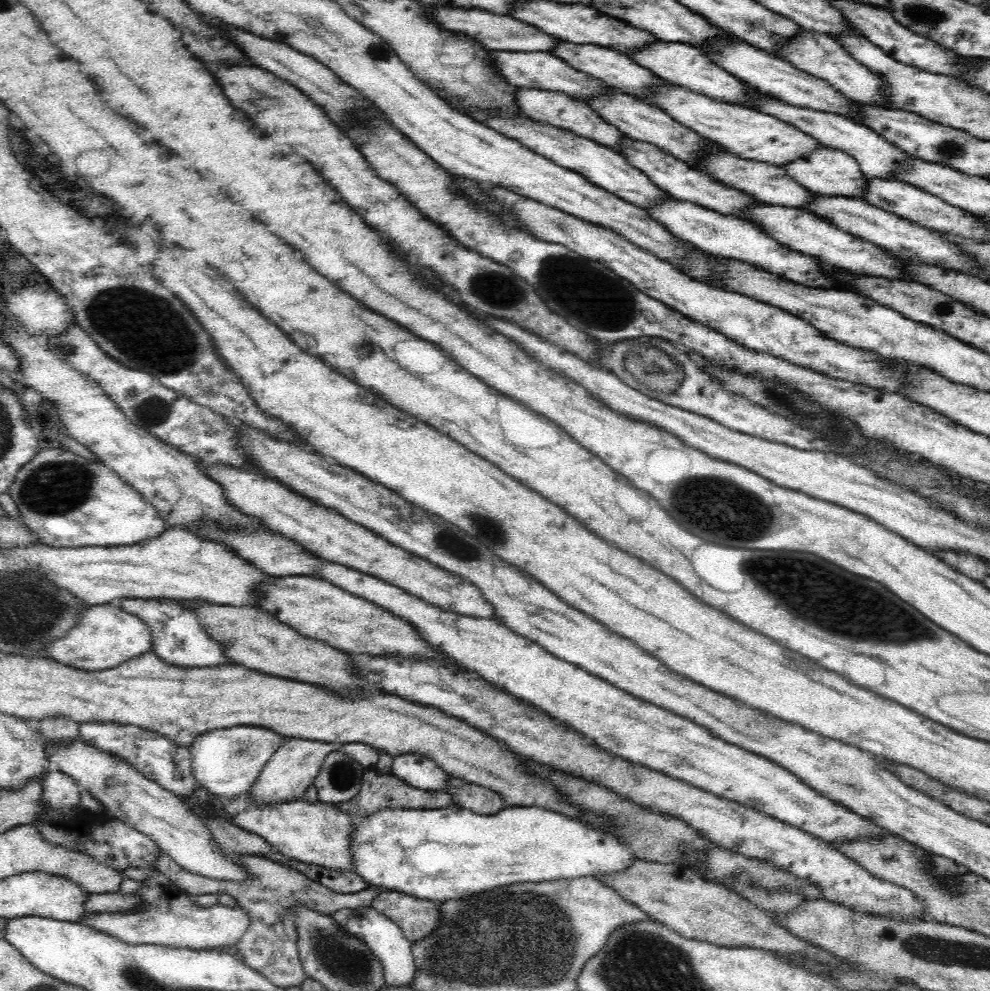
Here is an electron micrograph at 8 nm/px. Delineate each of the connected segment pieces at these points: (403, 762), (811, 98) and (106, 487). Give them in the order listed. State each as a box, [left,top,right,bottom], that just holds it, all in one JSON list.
[[390,753,450,791],[712,42,863,123],[9,448,170,547]]

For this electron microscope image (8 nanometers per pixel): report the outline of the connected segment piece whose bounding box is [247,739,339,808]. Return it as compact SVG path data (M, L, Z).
M290 739L271 756L271 760L268 760L255 783L248 789L247 798L256 808L302 799L303 792L310 786L324 758L338 746L315 740Z

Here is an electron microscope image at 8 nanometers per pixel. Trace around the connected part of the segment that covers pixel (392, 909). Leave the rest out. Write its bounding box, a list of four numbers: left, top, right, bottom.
[372,889,440,945]

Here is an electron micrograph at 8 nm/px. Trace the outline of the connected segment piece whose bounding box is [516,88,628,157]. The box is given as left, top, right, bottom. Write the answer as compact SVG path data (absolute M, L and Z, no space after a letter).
M518 88L516 99L518 99L518 107L520 107L522 114L535 122L568 130L578 137L595 141L596 144L603 145L624 157L625 139L628 137L618 127L604 121L602 116L588 105L587 101L574 100L572 97L559 92L546 92L535 88Z

